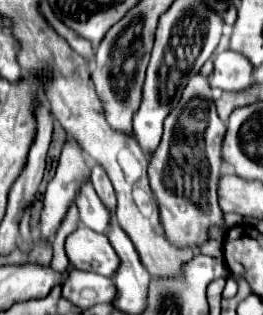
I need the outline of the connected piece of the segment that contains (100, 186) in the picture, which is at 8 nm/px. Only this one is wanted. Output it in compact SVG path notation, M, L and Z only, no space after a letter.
M97 164L97 166L93 166L93 170L91 170L91 182L93 182L93 186L95 186L95 192L99 194L99 198L103 200L103 204L109 208L109 210L113 210L115 212L115 192L113 192L113 186L111 186L111 180L109 180L109 176L105 176L105 172L103 172L103 168Z

